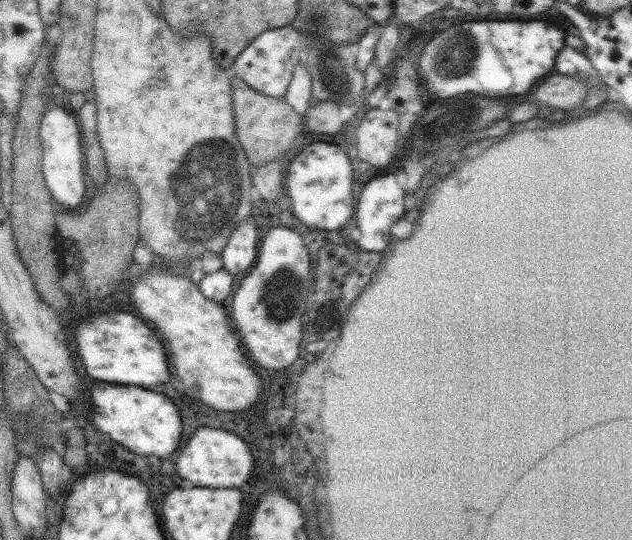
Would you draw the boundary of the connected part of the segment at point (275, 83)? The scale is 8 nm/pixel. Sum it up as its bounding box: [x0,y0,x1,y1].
[231,26,305,97]

